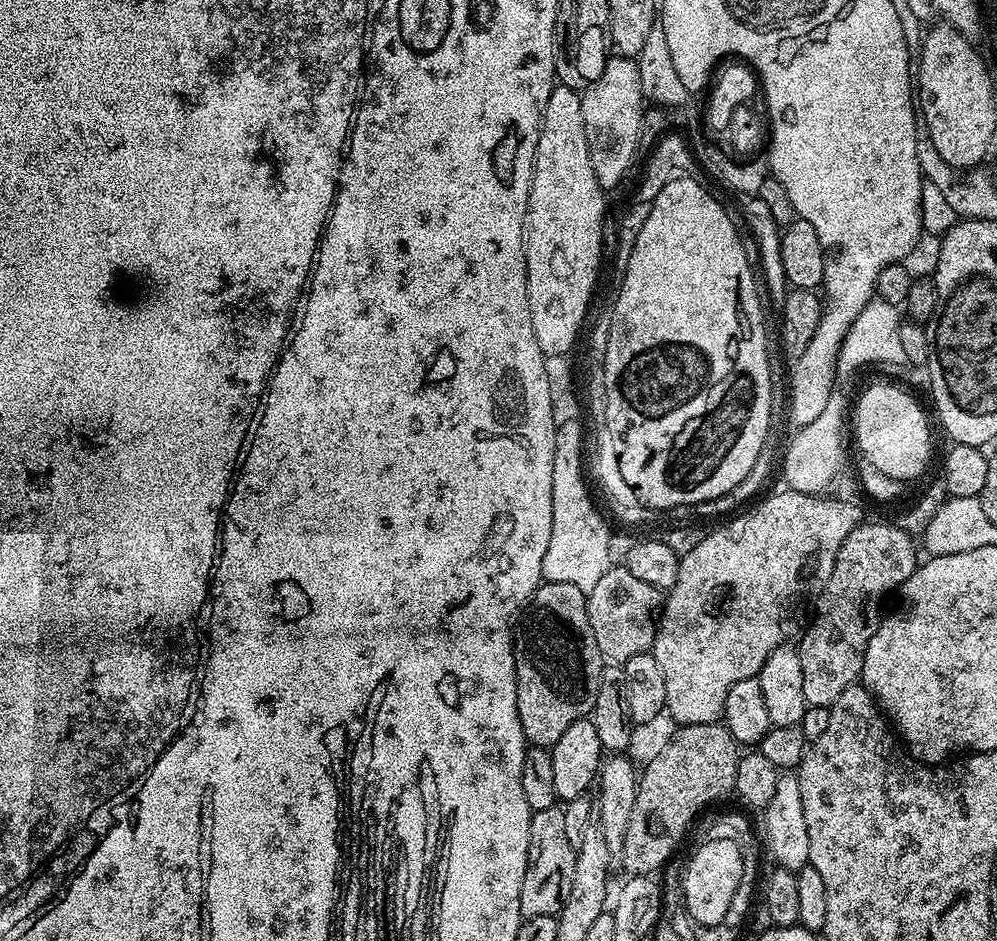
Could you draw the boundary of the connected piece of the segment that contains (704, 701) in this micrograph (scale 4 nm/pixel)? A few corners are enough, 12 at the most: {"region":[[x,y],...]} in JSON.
{"region":[[783,491],[680,557],[650,649],[677,725],[785,643],[859,506]]}

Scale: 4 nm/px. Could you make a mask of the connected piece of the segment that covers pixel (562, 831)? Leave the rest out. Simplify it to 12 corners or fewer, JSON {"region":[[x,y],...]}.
{"region":[[532,813],[520,915],[559,917],[574,882],[566,814]]}

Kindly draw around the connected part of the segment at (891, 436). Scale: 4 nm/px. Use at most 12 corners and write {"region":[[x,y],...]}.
{"region":[[908,392],[856,404],[867,463],[905,482],[928,468],[928,420]]}

